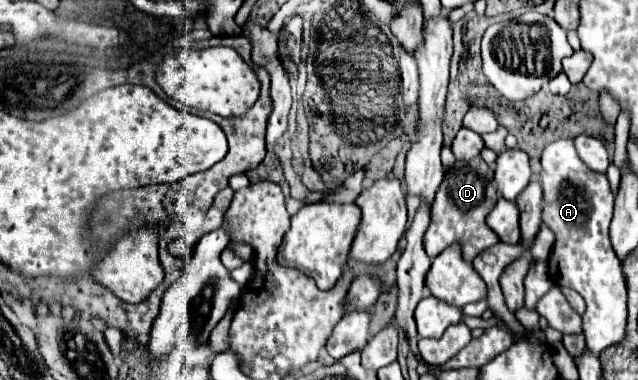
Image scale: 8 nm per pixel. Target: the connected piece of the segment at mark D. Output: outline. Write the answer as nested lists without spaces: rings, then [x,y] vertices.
[[[484,163],[468,165],[458,171],[456,169],[446,171],[444,181],[442,181],[442,185],[436,193],[434,205],[432,205],[432,225],[426,231],[428,257],[434,259],[446,247],[460,241],[464,259],[472,261],[484,249],[500,243],[498,235],[486,225],[486,215],[492,211],[496,201],[498,201],[498,193],[496,193],[496,185],[494,185],[494,173]]]

